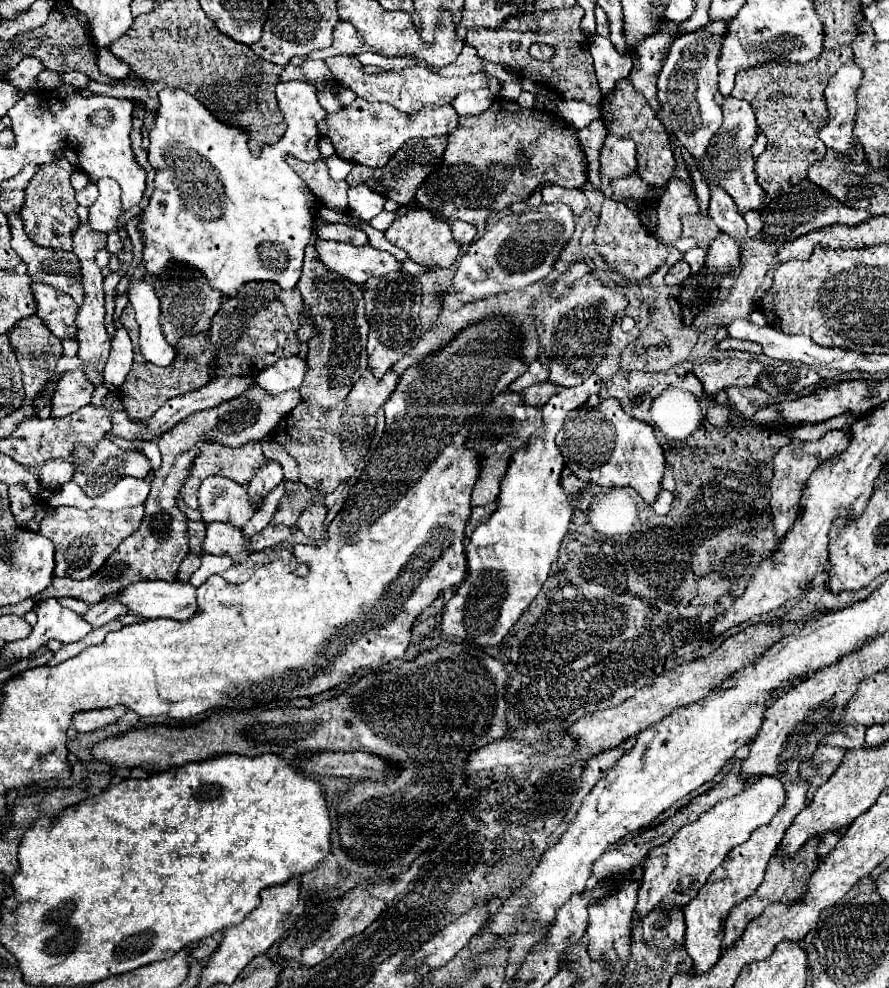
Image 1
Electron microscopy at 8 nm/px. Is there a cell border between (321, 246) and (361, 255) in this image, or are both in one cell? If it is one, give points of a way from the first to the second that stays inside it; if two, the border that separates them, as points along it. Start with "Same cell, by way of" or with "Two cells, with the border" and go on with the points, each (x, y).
Same cell, by way of (343, 261)

